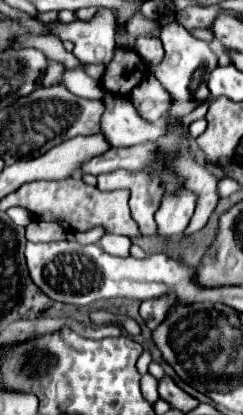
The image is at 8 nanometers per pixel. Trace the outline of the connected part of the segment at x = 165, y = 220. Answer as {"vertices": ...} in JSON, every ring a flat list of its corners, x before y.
{"vertices":[[184,190,176,192,176,196,164,196,160,210,156,212,156,224,158,224,158,236,160,238,172,238,172,234,182,236,186,230,194,208,196,208,196,192]]}

